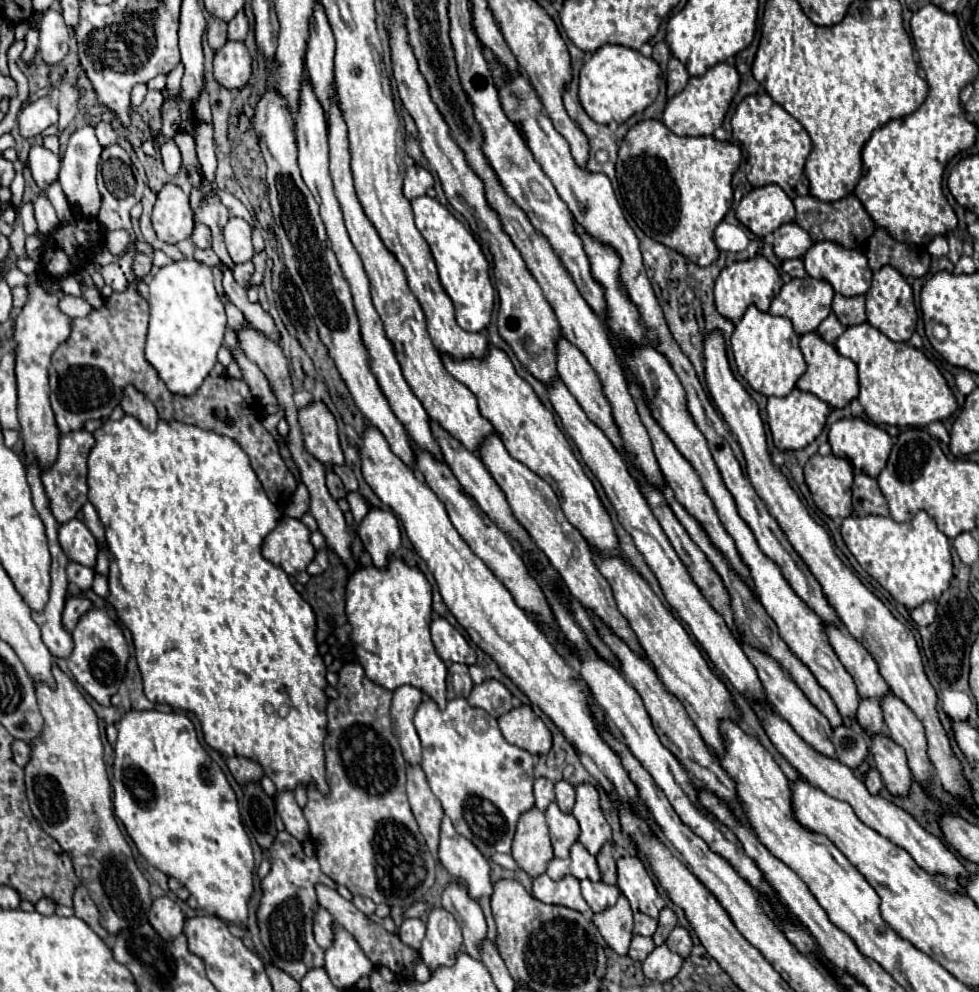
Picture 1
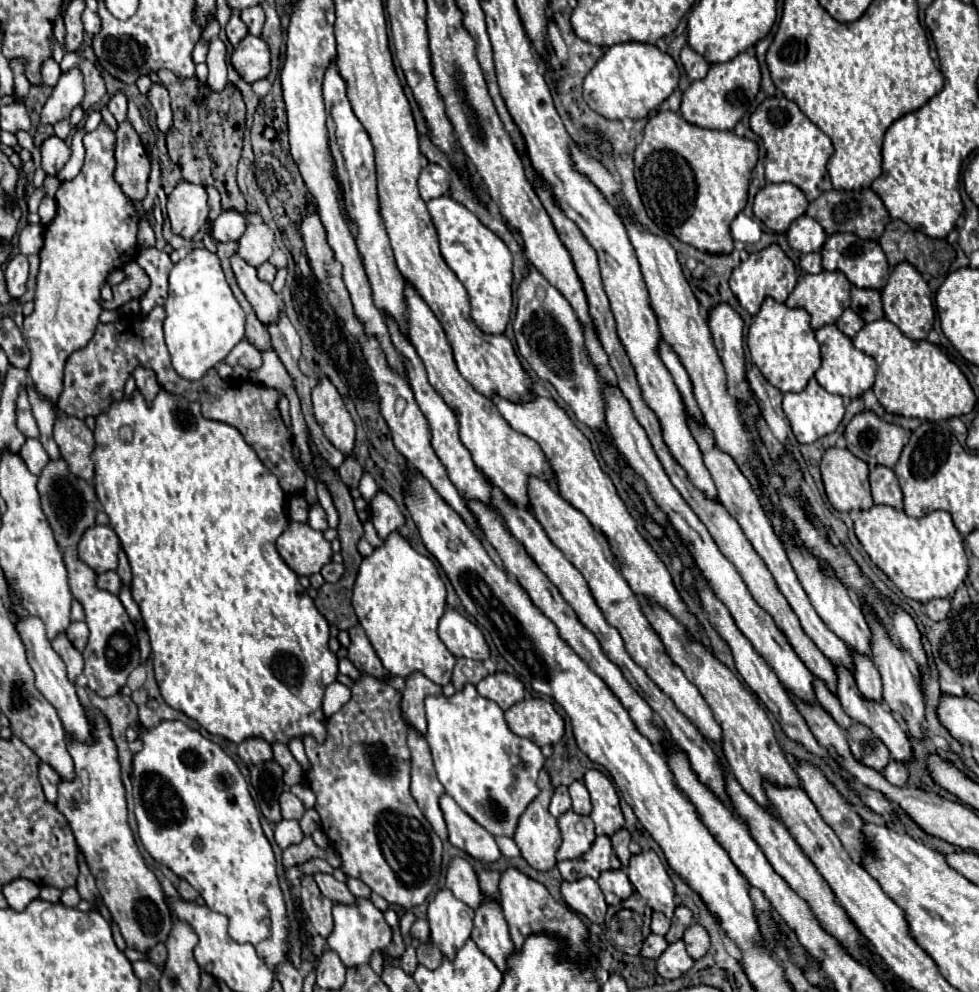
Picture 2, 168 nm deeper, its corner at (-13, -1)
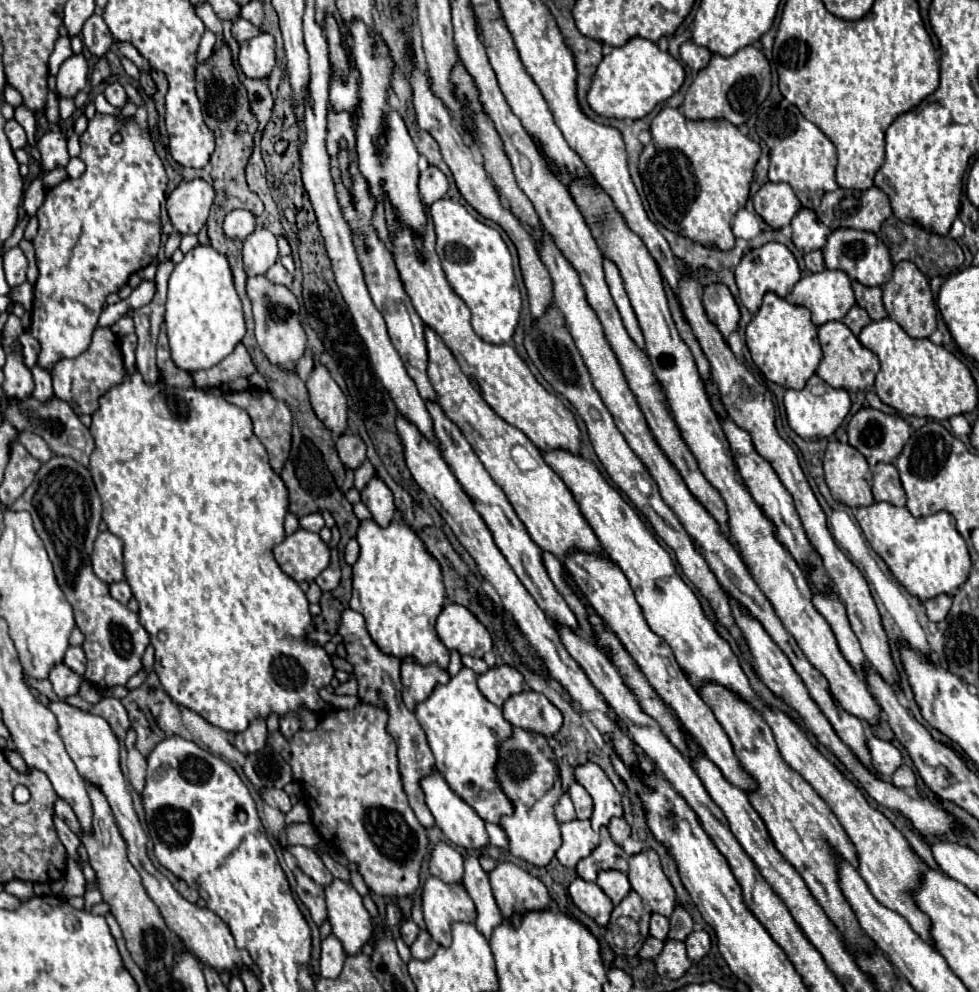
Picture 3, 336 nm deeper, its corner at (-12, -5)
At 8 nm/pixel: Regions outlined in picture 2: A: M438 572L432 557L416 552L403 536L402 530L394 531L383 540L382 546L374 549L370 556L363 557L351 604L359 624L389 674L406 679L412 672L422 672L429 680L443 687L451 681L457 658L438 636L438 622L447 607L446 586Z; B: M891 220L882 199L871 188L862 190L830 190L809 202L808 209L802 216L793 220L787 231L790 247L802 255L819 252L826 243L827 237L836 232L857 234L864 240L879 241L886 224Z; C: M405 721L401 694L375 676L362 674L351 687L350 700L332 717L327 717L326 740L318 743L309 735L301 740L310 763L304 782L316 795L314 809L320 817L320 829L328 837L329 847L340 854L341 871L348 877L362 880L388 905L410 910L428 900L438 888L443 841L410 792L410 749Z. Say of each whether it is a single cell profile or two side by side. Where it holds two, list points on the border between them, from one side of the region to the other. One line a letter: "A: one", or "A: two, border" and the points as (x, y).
A: one
B: two, border (804, 213), (812, 217), (827, 236)
C: one

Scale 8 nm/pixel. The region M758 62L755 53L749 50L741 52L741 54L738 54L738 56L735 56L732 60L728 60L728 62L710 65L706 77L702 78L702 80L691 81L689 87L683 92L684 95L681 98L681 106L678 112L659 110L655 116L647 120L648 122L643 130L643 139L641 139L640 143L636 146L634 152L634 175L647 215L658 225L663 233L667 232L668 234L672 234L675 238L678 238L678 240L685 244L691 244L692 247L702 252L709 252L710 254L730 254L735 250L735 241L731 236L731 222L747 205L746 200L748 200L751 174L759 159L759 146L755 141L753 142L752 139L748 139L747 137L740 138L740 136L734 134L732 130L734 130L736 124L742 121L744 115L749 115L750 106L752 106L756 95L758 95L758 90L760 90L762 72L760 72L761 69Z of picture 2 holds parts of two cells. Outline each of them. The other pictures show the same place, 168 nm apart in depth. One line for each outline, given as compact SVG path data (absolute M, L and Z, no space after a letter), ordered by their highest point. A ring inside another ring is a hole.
M752 50L741 52L728 62L710 65L706 77L690 82L683 92L679 113L686 122L712 130L734 130L744 115L749 115L762 80L760 64Z
M659 110L655 116L652 116L647 120L646 127L643 130L643 139L636 146L634 152L634 162L635 169L634 175L637 182L637 188L640 192L640 197L642 197L642 202L646 208L646 213L663 231L663 233L672 234L678 240L684 242L685 244L691 244L692 247L697 248L702 252L709 252L710 254L730 254L735 250L735 241L731 236L731 222L736 218L737 214L745 209L747 205L746 200L748 200L749 184L751 184L751 174L758 162L758 144L748 139L747 137L741 137L734 134L732 130L712 130L708 128L700 128L700 126L695 126L686 122L681 113L673 111L662 111Z

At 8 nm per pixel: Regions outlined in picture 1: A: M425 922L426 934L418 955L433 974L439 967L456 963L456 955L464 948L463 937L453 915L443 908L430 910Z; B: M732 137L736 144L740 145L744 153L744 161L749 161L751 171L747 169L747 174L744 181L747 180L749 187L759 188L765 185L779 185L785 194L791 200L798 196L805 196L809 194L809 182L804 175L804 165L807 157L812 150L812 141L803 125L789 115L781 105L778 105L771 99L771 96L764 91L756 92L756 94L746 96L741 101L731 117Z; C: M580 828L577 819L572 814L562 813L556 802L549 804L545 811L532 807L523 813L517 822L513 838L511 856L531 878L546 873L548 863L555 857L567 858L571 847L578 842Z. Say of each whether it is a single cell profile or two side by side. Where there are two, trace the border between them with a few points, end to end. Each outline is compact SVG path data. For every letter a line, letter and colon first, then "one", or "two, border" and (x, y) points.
A: one
B: one
C: two, border (544, 811), (549, 840), (555, 856)

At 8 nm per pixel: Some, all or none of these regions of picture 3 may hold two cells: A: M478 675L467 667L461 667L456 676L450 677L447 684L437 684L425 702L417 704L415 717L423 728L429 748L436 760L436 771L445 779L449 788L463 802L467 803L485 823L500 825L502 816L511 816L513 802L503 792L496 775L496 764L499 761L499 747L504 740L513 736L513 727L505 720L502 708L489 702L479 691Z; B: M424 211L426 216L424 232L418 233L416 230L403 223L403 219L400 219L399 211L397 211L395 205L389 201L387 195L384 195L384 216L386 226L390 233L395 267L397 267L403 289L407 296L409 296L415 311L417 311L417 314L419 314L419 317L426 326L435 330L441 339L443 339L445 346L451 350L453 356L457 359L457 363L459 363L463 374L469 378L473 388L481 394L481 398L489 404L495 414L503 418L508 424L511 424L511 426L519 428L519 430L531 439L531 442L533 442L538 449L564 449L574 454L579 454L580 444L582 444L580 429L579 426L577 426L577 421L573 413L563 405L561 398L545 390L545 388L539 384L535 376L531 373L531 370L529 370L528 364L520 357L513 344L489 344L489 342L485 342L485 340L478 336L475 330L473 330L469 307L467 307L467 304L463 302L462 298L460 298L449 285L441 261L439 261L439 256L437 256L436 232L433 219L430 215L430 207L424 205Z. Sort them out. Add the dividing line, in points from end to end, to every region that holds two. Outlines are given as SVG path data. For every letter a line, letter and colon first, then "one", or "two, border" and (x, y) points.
A: one
B: one

